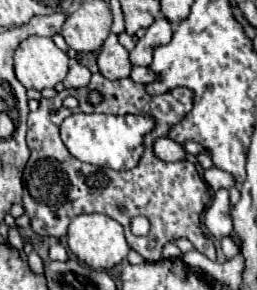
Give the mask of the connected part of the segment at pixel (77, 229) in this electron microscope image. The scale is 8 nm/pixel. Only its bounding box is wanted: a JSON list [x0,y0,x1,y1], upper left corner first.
[68,214,130,270]

